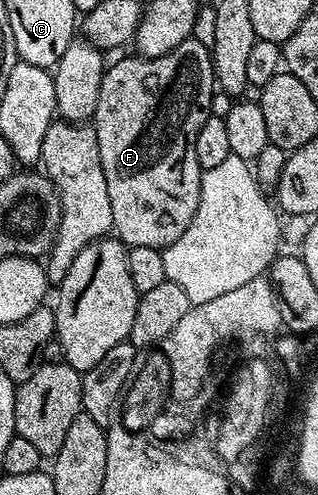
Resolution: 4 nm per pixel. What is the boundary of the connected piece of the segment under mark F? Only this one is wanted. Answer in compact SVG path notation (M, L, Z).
M187 40L172 52L159 58L122 58L115 66L107 65L100 84L100 100L92 125L100 148L100 164L108 184L108 200L112 204L113 233L127 247L147 246L162 250L192 224L200 204L202 169L196 160L196 136L212 116L210 105L216 95L214 60L209 45Z

